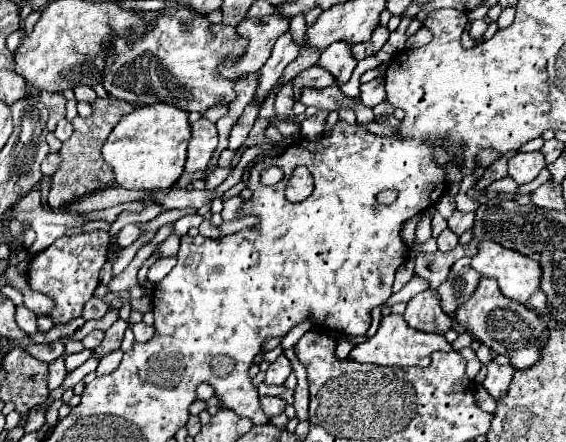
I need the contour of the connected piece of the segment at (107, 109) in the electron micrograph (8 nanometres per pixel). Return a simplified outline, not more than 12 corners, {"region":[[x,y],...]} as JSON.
{"region":[[96,98],[88,118],[72,120],[60,148],[62,166],[46,200],[60,210],[70,200],[114,182],[102,150],[132,104]]}

